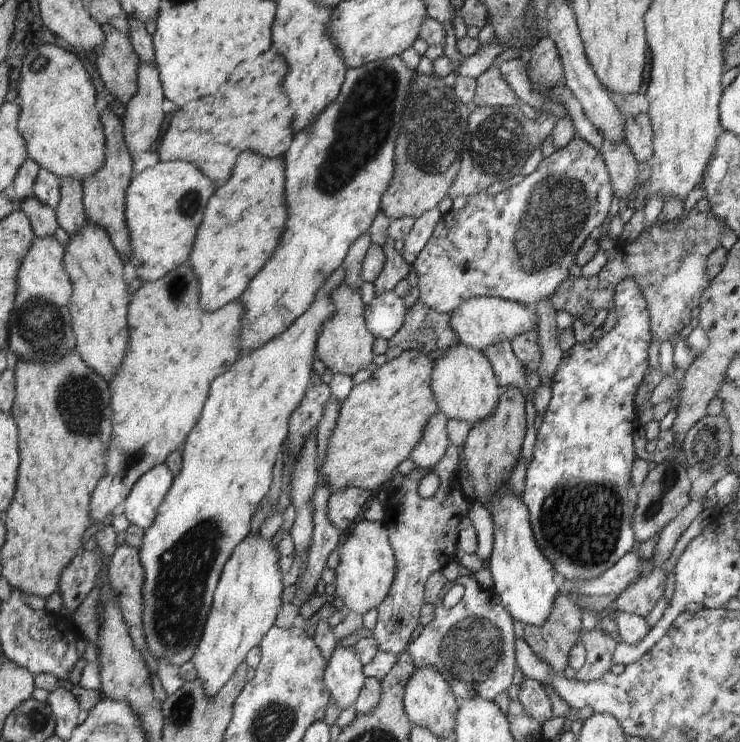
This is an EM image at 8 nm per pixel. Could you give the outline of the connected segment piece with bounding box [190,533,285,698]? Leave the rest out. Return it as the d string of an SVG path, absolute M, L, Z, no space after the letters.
M248 534L235 550L230 554L228 562L222 570L217 588L213 594L213 604L204 622L204 629L200 636L200 642L194 650L194 656L190 658L196 670L196 678L202 684L202 690L206 698L214 698L222 686L226 685L236 672L238 666L245 662L248 652L259 646L262 638L272 629L282 606L281 595L284 591L282 576L278 562L279 555L272 539L264 540L261 534Z

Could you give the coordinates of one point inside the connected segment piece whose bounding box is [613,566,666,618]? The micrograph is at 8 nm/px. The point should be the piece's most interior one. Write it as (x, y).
(639, 599)

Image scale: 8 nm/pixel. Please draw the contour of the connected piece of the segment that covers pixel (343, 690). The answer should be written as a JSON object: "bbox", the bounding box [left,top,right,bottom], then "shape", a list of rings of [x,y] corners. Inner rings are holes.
{"bbox":[324,644,366,710],"shape":[[[353,644],[336,645],[332,656],[328,658],[324,676],[324,686],[330,692],[331,699],[340,706],[340,710],[354,707],[366,682],[363,665],[352,647]]]}

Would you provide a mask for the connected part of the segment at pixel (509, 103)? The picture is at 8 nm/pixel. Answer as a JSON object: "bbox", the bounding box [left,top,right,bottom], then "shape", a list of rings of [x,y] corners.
{"bbox":[473,67,517,107],"shape":[[[491,67],[476,79],[477,88],[473,99],[477,107],[517,107],[517,96],[502,80],[497,68]]]}

